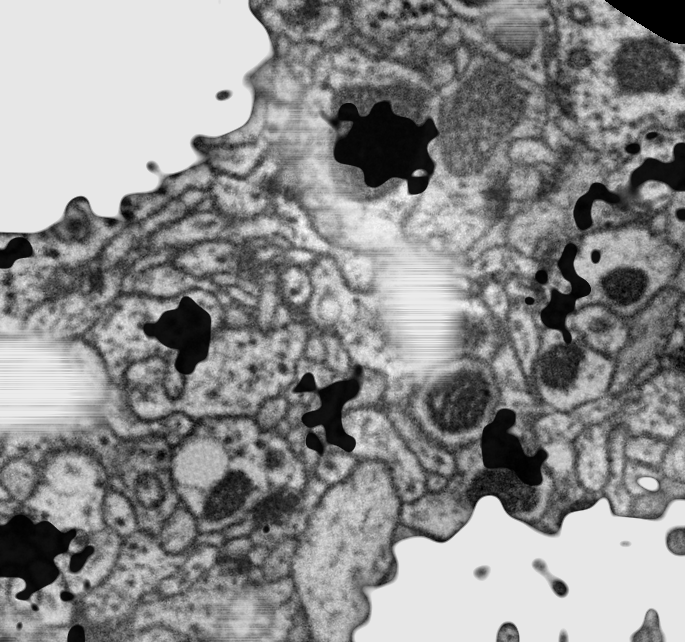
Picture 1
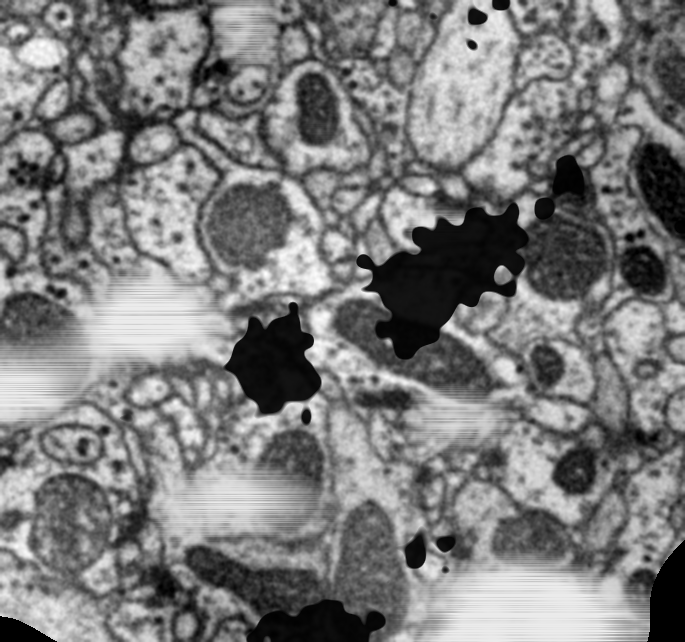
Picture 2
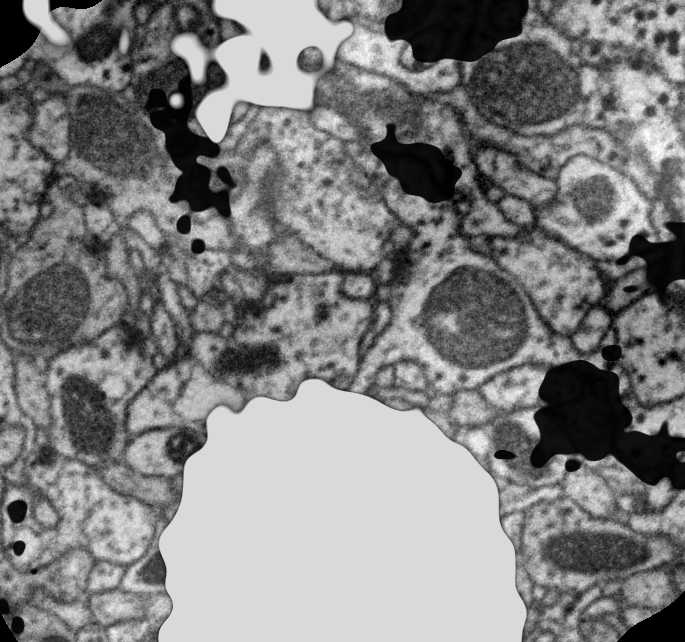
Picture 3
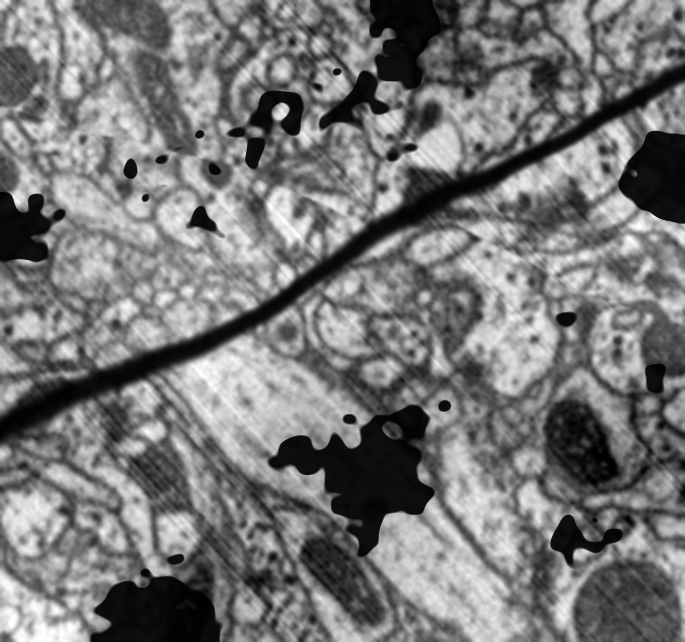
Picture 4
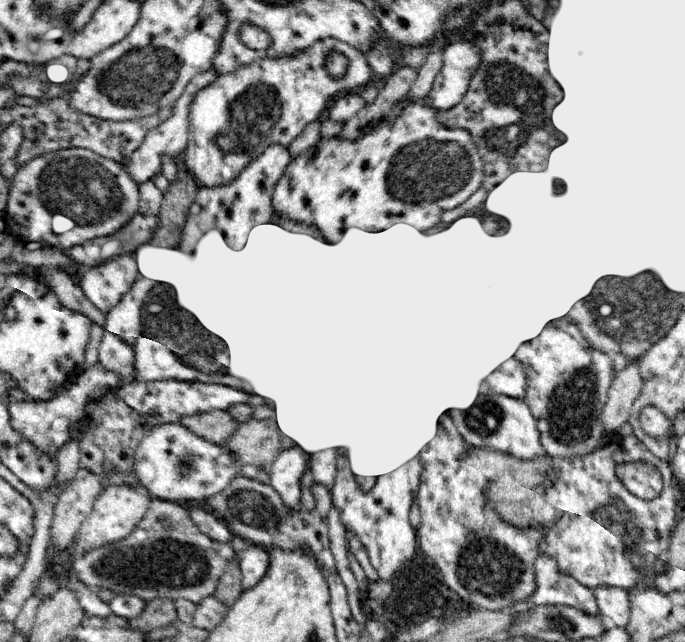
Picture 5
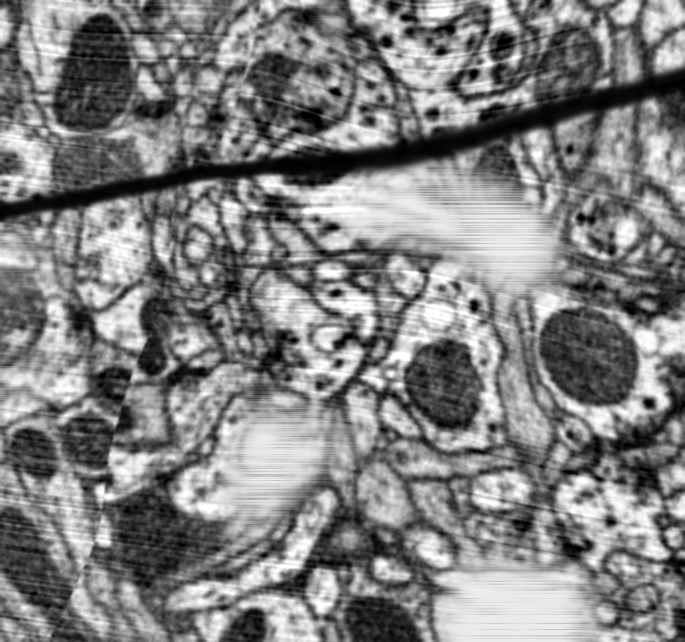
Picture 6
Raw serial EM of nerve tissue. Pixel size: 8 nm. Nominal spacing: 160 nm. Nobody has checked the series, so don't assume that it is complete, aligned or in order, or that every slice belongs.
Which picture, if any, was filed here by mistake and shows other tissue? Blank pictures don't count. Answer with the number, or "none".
none

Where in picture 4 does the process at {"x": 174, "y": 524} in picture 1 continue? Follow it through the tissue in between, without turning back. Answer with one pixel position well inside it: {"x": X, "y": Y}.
{"x": 178, "y": 215}

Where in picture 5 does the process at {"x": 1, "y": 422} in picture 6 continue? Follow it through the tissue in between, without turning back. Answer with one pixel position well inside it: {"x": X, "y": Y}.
{"x": 554, "y": 587}

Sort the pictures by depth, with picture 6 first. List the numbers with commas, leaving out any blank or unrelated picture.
6, 5, 3, 2, 1, 4

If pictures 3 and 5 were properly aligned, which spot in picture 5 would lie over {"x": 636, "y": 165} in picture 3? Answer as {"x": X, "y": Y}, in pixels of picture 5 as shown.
{"x": 29, "y": 160}

